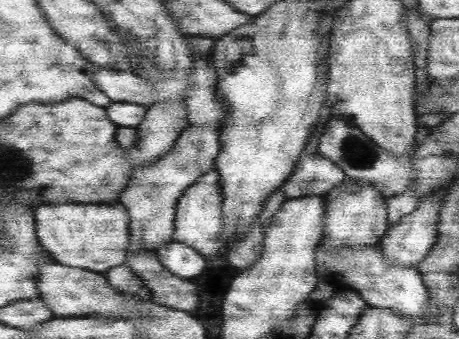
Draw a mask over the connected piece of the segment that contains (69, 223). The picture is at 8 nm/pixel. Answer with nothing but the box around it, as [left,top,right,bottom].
[36,203,130,273]

